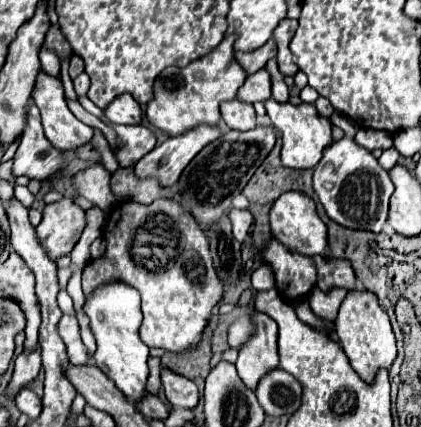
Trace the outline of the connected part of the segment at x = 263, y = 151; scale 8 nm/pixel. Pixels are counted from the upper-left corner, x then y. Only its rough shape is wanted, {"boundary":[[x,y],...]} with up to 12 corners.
{"boundary":[[273,127],[227,131],[185,167],[177,199],[203,227],[269,155]]}

